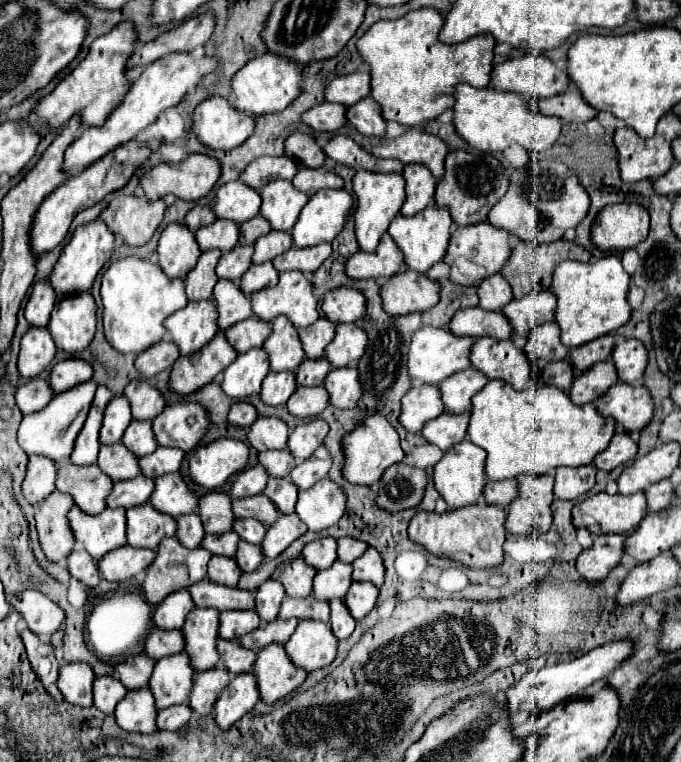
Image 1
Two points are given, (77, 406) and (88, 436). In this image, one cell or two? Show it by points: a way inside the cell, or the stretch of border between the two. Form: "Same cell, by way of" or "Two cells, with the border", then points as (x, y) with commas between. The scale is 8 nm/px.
Two cells, with the border (70, 458), (74, 443), (86, 422), (95, 397), (97, 385)

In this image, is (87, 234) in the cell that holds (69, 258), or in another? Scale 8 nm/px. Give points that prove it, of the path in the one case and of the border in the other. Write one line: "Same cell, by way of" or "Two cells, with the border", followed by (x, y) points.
Same cell, by way of (77, 245)

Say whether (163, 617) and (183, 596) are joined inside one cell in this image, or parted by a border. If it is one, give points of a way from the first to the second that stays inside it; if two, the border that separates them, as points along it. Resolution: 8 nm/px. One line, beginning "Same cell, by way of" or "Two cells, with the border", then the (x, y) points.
Same cell, by way of (173, 609)

